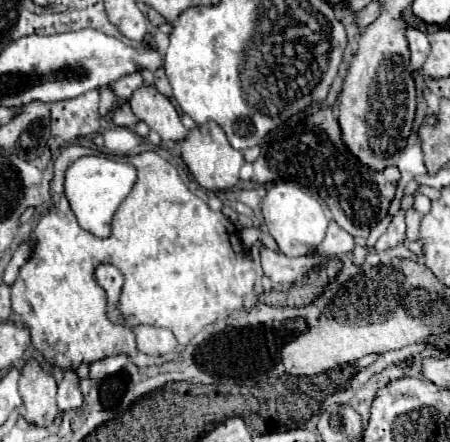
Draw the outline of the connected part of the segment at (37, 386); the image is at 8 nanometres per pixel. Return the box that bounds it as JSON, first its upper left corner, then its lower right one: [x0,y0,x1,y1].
[19,358,59,426]

